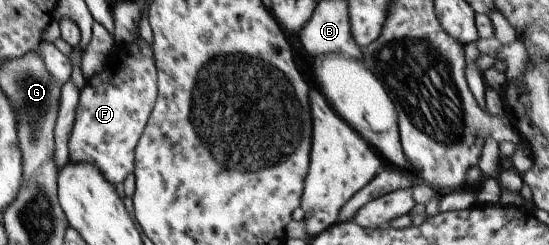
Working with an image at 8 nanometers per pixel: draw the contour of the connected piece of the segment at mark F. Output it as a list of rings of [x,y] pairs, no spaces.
[[[116,43],[107,55],[103,70],[87,80],[80,90],[73,134],[69,138],[69,163],[95,163],[114,185],[123,182],[136,165],[135,149],[144,133],[156,98],[156,64],[147,51],[133,56],[130,47]]]

